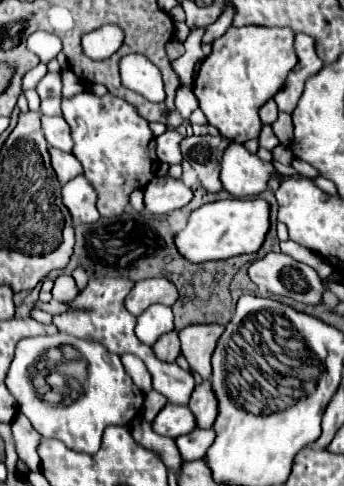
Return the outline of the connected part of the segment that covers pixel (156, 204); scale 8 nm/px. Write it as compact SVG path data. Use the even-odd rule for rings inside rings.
M156 176L146 188L144 188L144 204L146 210L158 216L164 216L172 210L178 210L186 206L192 200L192 190L184 186L182 180L170 178L170 176Z

